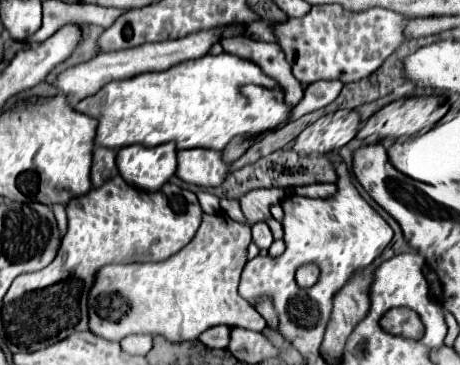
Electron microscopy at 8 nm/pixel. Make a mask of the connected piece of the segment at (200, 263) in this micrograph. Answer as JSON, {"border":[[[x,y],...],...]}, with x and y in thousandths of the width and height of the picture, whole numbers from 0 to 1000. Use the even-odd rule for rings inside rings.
{"border":[[[485,584],[441,589],[441,611],[420,660],[363,715],[224,732],[224,742],[215,742],[207,786],[193,803],[198,912],[237,934],[263,934],[267,923],[289,912],[328,912],[328,918],[354,918],[376,940],[393,940],[393,934],[424,934],[441,907],[467,890],[572,907],[580,896],[576,874],[515,797],[524,737],[537,721],[541,666],[546,666],[546,616],[502,605],[502,595]],[[263,814],[276,825],[280,852],[263,852]]]}

